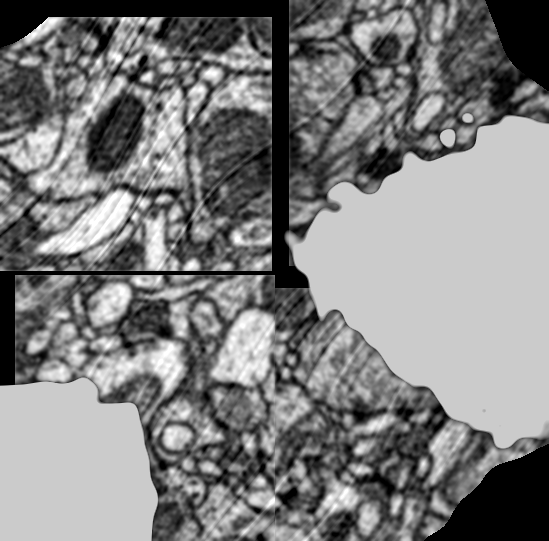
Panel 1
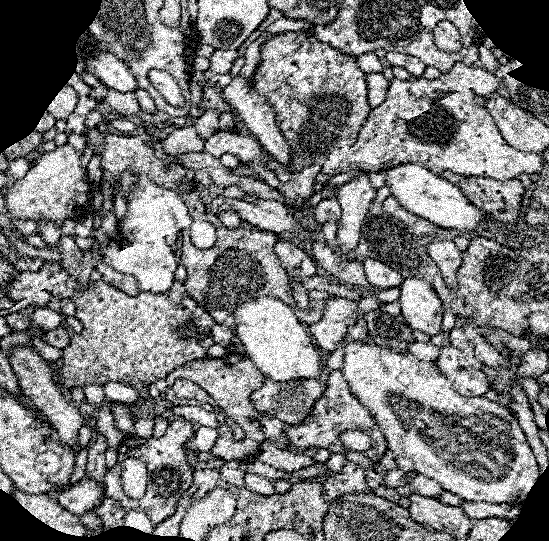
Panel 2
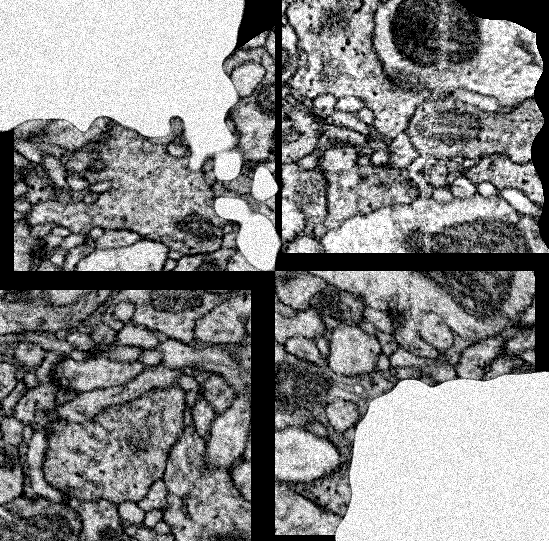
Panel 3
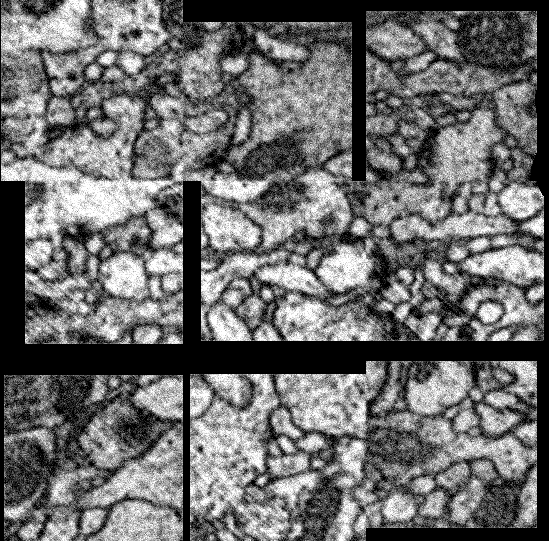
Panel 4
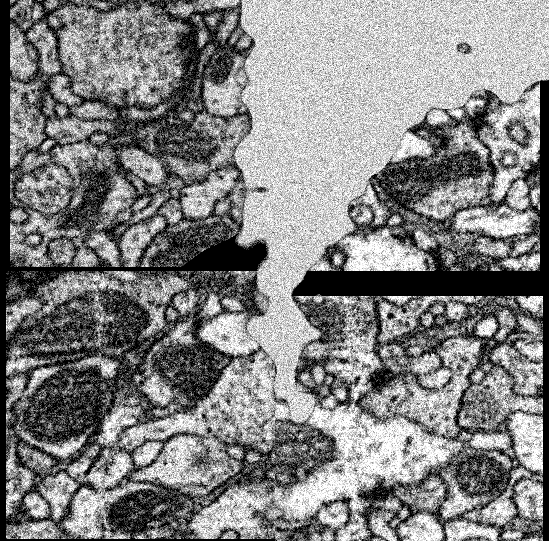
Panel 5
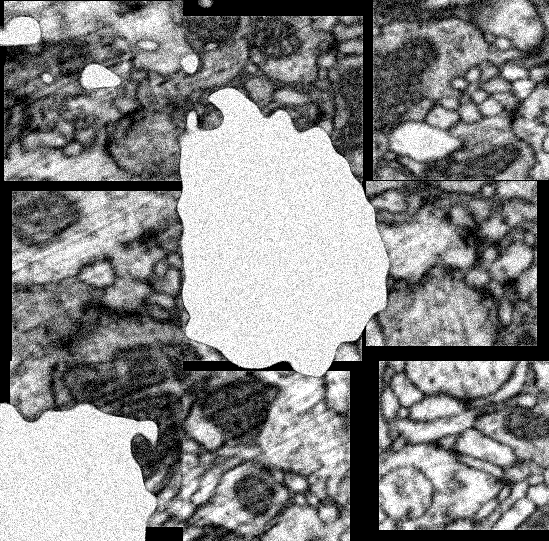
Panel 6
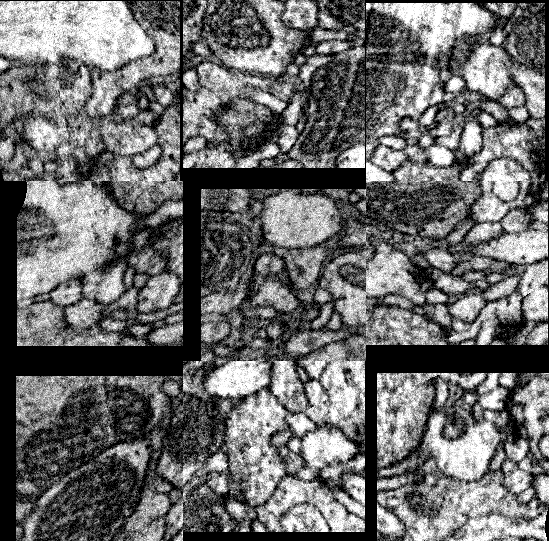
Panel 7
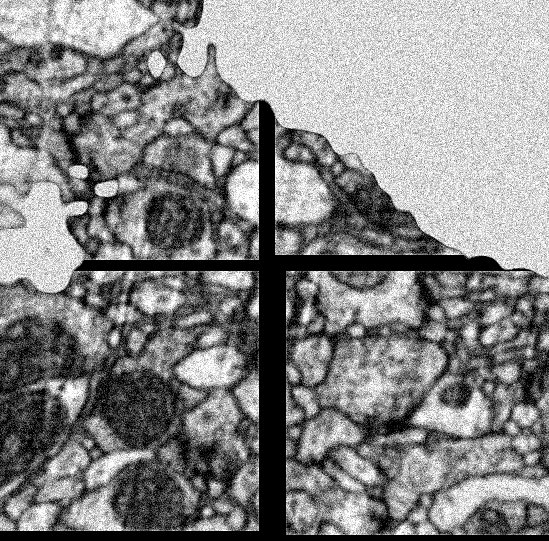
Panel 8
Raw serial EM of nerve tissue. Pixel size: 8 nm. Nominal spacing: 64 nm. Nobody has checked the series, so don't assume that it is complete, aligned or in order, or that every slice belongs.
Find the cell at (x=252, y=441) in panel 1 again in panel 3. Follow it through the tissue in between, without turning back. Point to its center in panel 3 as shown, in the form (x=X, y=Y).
(x=311, y=161)

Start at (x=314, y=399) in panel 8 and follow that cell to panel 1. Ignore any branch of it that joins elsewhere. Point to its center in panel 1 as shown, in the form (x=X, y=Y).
(x=195, y=93)

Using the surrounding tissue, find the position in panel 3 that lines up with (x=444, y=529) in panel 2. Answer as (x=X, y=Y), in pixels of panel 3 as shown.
(x=508, y=166)

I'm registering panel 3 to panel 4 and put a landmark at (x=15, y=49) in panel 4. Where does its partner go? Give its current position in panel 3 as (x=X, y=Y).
(x=442, y=95)

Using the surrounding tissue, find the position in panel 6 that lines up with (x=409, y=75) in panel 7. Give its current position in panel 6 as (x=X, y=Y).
(x=450, y=37)

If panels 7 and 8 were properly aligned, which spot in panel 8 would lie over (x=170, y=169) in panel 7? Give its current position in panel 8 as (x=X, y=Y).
(x=148, y=132)

